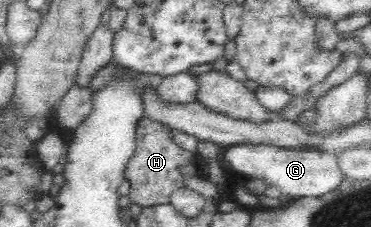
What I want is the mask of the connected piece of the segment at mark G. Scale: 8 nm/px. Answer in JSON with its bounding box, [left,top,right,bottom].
[221,144,344,197]

